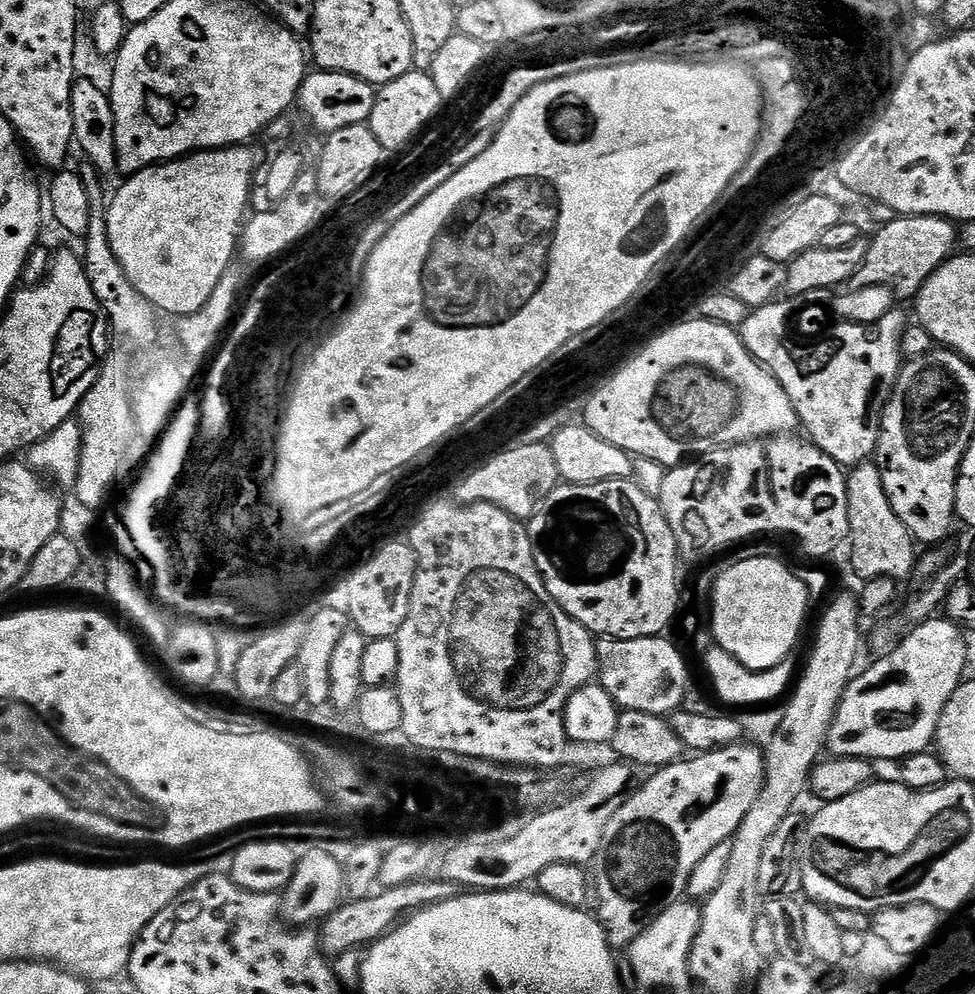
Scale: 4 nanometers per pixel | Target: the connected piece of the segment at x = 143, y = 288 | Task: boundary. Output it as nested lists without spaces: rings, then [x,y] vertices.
[[[233,146],[223,150],[197,150],[178,160],[153,164],[151,168],[144,168],[141,172],[129,175],[125,179],[128,181],[117,190],[112,205],[110,203],[107,205],[106,215],[110,246],[114,250],[118,262],[122,262],[122,270],[126,270],[126,278],[130,278],[130,282],[136,287],[138,294],[145,296],[152,303],[153,308],[161,313],[169,312],[172,318],[192,316],[200,308],[206,306],[207,300],[214,293],[218,280],[222,278],[223,272],[234,261],[238,252],[238,245],[242,240],[242,225],[245,223],[246,213],[249,211],[247,208],[248,195],[252,192],[252,171],[256,168],[256,160],[252,157],[250,149],[251,147],[248,146]]]

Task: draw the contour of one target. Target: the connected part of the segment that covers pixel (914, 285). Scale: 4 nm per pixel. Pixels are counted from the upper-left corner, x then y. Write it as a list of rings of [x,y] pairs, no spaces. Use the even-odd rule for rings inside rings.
[[[901,216],[889,224],[880,224],[876,229],[876,237],[868,240],[866,258],[862,266],[856,271],[854,281],[863,287],[889,286],[895,293],[895,299],[911,301],[920,293],[920,287],[947,262],[949,256],[953,255],[958,248],[958,228],[953,221],[941,216]]]

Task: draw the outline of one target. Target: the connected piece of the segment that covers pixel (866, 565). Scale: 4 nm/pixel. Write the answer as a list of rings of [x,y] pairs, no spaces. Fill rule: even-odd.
[[[875,463],[857,464],[847,473],[846,502],[848,503],[848,540],[852,544],[852,568],[867,582],[874,578],[890,578],[903,582],[916,571],[918,563],[917,541],[912,539],[910,530],[894,514],[890,498],[882,486],[882,474]]]

